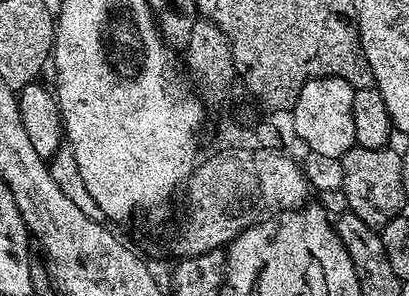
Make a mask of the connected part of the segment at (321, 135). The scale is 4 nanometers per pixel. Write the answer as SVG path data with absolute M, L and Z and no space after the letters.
M319 77L304 84L296 104L291 108L291 113L294 128L307 147L321 155L342 158L346 155L346 151L350 151L356 145L354 135L355 94L356 90L350 83L346 83L346 79L337 77Z

